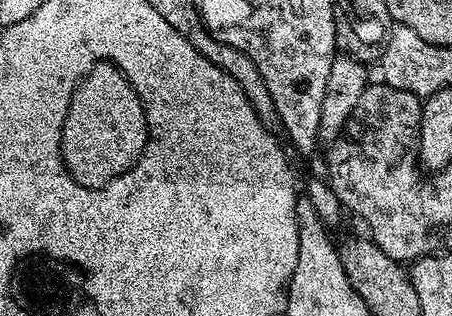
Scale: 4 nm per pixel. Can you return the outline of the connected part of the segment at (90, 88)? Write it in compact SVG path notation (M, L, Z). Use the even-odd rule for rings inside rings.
M103 60L74 89L62 129L62 163L76 184L98 190L136 165L146 147L147 133L138 93L118 67Z

